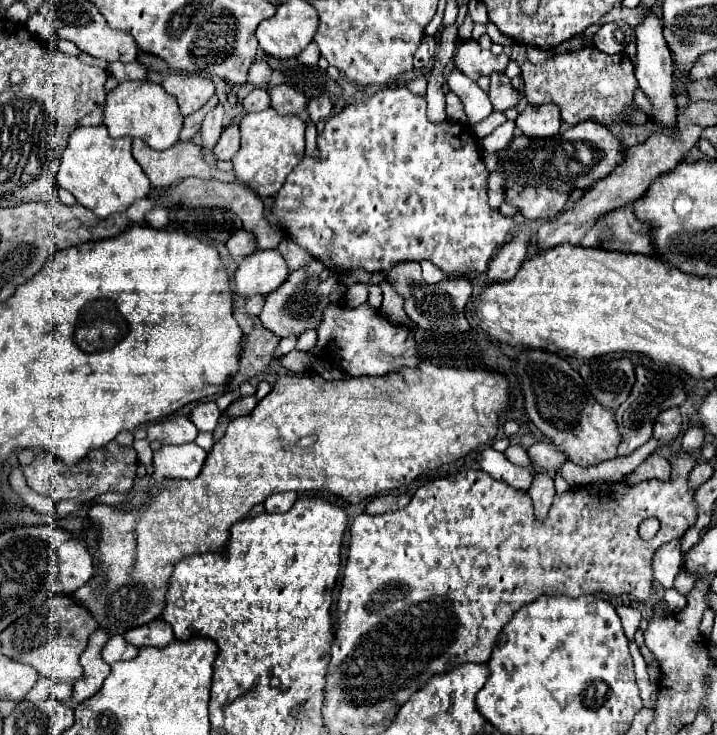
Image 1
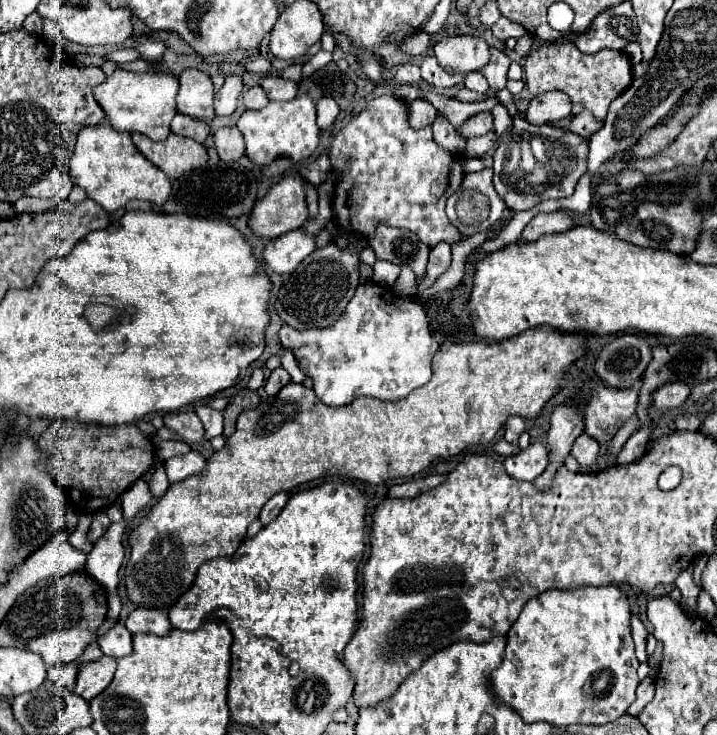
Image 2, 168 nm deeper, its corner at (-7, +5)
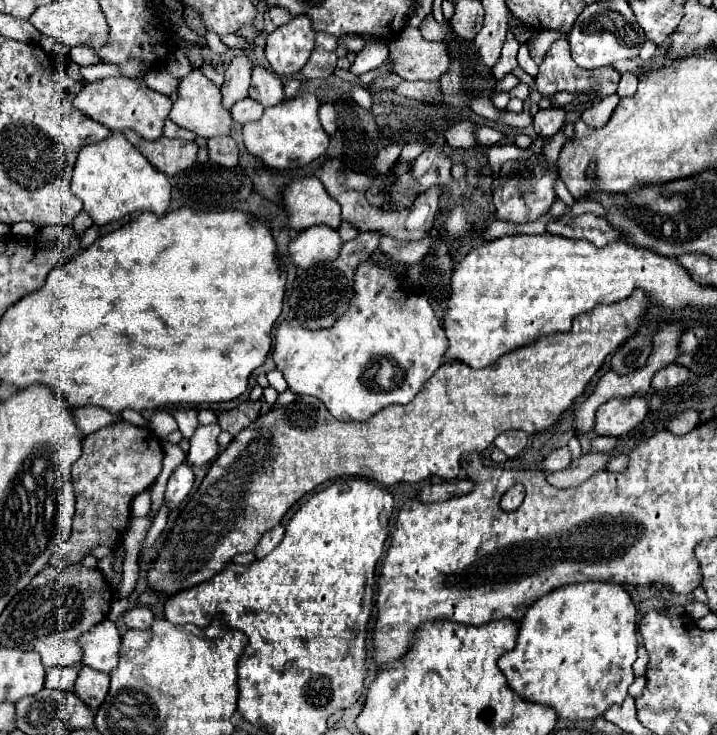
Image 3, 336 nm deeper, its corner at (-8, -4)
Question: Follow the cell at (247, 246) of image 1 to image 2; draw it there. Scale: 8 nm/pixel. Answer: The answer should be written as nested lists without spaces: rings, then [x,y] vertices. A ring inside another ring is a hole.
[[[289,173],[285,175],[279,183],[275,183],[267,195],[263,199],[257,199],[255,207],[253,207],[253,217],[249,221],[251,229],[267,239],[275,239],[287,231],[299,229],[303,227],[303,223],[309,219],[309,211],[307,211],[307,195],[305,195],[305,179],[299,173]]]

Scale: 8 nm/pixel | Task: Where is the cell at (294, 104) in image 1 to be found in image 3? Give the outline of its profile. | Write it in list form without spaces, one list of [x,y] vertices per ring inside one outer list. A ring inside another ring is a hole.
[[[256,66],[252,70],[252,86],[248,96],[258,100],[264,108],[270,108],[284,102],[284,84],[274,72],[264,66]]]

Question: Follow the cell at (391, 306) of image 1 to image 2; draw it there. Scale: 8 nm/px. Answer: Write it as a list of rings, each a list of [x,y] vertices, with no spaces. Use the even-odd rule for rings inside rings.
[[[377,259],[375,265],[373,265],[373,277],[372,282],[377,284],[383,284],[383,277],[399,277],[399,265],[391,263],[391,261],[381,261]]]

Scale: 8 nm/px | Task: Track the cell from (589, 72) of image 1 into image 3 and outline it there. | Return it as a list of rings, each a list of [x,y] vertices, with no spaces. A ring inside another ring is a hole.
[[[560,38],[550,46],[548,54],[544,56],[544,62],[540,64],[540,72],[534,78],[534,84],[542,98],[550,98],[556,92],[570,92],[574,96],[580,96],[582,92],[590,92],[590,90],[596,90],[596,98],[604,98],[604,96],[616,92],[618,80],[620,80],[620,72],[614,70],[612,66],[604,66],[604,68],[596,68],[596,70],[584,70],[584,68],[576,66],[576,62],[570,58],[568,40]]]

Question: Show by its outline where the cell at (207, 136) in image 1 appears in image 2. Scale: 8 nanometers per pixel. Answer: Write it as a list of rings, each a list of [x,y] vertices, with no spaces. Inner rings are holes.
[[[229,73],[225,77],[223,87],[215,95],[215,111],[217,111],[217,117],[231,115],[235,111],[241,91],[243,91],[243,79],[237,73]]]

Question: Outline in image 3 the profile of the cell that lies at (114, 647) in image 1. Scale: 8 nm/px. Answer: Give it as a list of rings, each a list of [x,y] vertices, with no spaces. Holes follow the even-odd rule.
[[[104,620],[100,626],[92,628],[88,634],[78,638],[80,648],[84,650],[82,664],[92,666],[100,672],[112,672],[120,662],[120,634],[114,622]]]

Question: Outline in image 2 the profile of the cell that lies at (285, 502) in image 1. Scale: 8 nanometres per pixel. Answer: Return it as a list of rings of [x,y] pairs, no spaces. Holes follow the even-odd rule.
[[[277,493],[275,497],[271,497],[271,499],[267,501],[267,505],[261,509],[261,515],[259,515],[263,527],[269,525],[269,523],[281,513],[281,509],[285,507],[287,501],[289,501],[289,493]]]

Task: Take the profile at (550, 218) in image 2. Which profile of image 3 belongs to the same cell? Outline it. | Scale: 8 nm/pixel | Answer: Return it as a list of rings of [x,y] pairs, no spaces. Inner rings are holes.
[[[594,214],[558,216],[548,222],[546,232],[564,236],[564,238],[572,238],[572,240],[584,238],[584,240],[594,242],[596,246],[604,246],[608,242],[620,240],[620,234],[616,234],[616,230],[612,230],[612,226],[608,226],[608,222],[604,222],[602,216],[594,216]]]

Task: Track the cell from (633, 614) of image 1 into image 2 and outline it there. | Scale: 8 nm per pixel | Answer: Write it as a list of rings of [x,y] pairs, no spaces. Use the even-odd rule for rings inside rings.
[[[637,615],[631,617],[631,627],[633,627],[633,639],[635,639],[637,659],[639,661],[647,661],[647,651],[645,651],[645,645],[647,645],[647,629],[645,629],[645,625],[641,623],[641,619]]]

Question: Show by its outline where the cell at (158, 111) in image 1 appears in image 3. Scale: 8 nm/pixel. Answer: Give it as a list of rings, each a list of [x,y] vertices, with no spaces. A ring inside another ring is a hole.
[[[120,76],[104,78],[98,82],[86,82],[82,92],[74,98],[74,106],[110,130],[134,130],[144,140],[158,140],[164,132],[164,122],[170,114],[172,100],[170,96],[148,88],[142,80]]]

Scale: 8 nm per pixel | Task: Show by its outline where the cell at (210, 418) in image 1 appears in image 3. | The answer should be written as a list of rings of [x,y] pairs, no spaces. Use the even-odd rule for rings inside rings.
[[[208,424],[200,426],[196,434],[190,438],[190,450],[188,450],[188,460],[196,466],[208,464],[218,456],[218,436],[222,428],[218,424]]]

